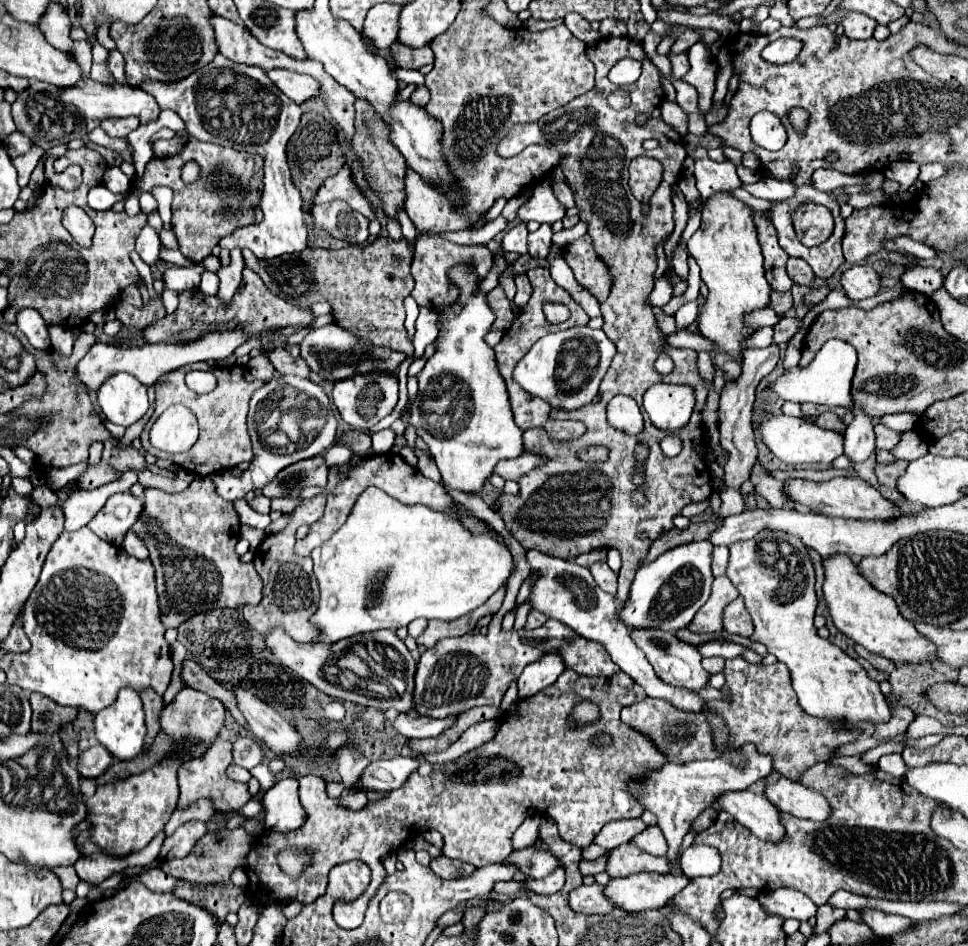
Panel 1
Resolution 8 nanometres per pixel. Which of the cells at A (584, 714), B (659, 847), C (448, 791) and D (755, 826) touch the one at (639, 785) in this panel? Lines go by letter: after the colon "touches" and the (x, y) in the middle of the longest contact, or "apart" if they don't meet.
A: apart
B: touches (664, 838)
C: touches (638, 777)
D: touches (728, 791)

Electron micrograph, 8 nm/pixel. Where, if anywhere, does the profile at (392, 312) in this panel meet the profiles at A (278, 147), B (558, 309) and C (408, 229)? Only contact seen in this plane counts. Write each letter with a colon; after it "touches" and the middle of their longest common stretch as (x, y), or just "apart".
A: touches (272, 258)
B: apart
C: touches (408, 239)

